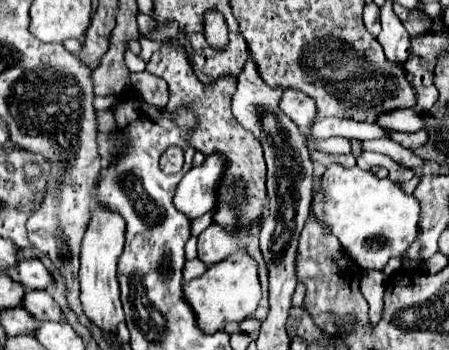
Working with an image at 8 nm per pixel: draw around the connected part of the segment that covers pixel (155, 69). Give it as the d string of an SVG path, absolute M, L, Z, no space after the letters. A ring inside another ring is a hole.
M163 45L153 57L147 61L147 73L153 73L167 81L169 85L169 103L167 109L177 109L177 105L193 105L193 113L199 115L197 133L193 133L193 147L205 155L221 153L227 159L227 167L217 185L217 205L213 213L213 223L233 229L233 227L253 227L257 221L263 221L265 211L265 159L261 143L253 137L253 133L245 131L231 113L231 97L235 93L235 79L221 77L215 85L203 85L197 81L193 69L189 67L189 59L183 49L173 49L173 45Z

